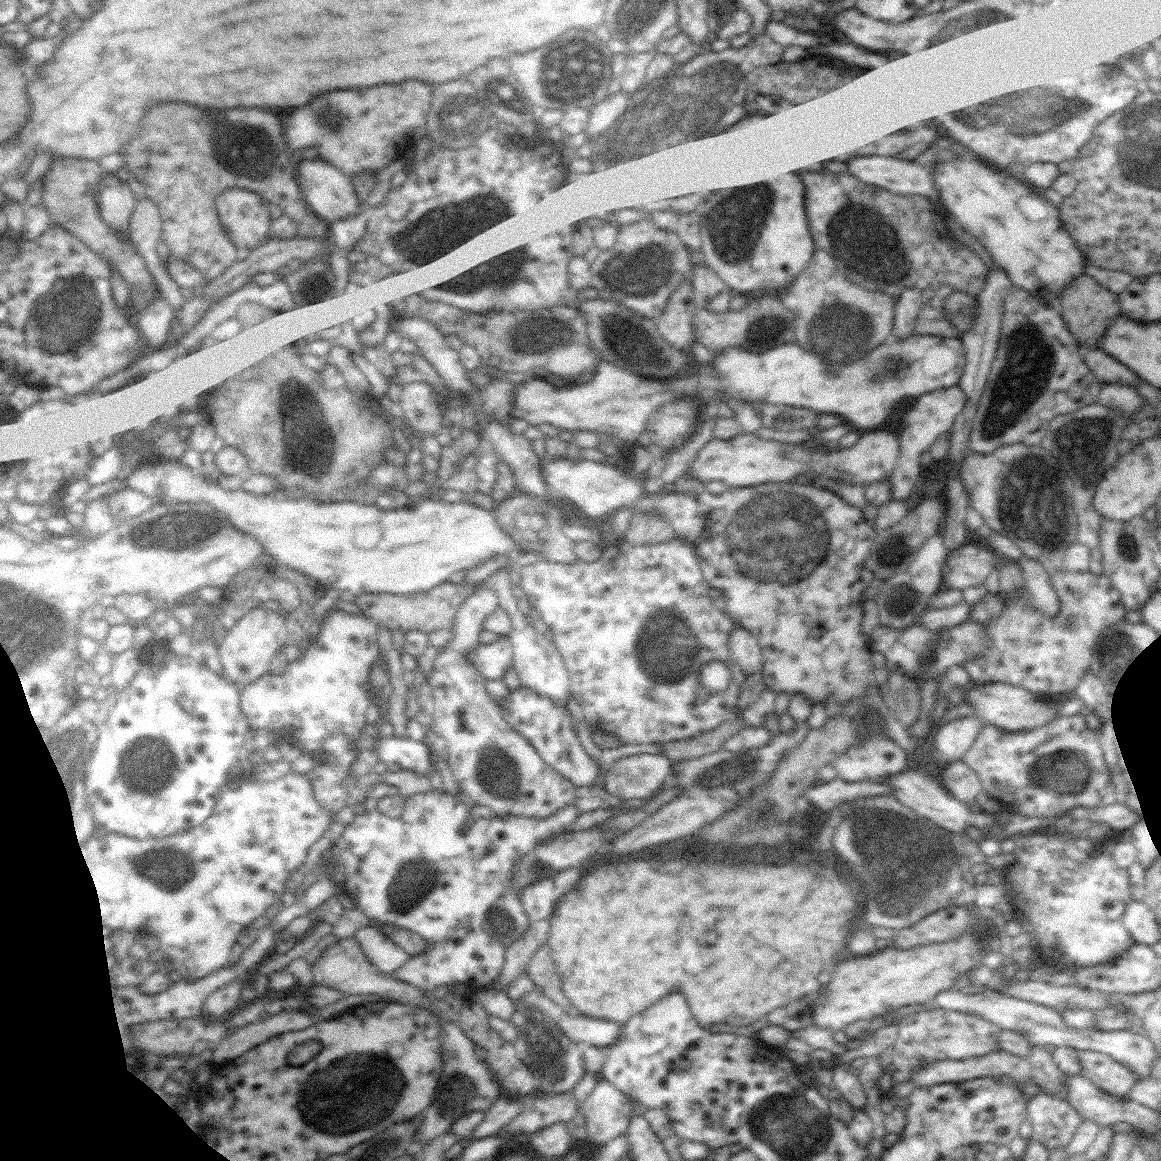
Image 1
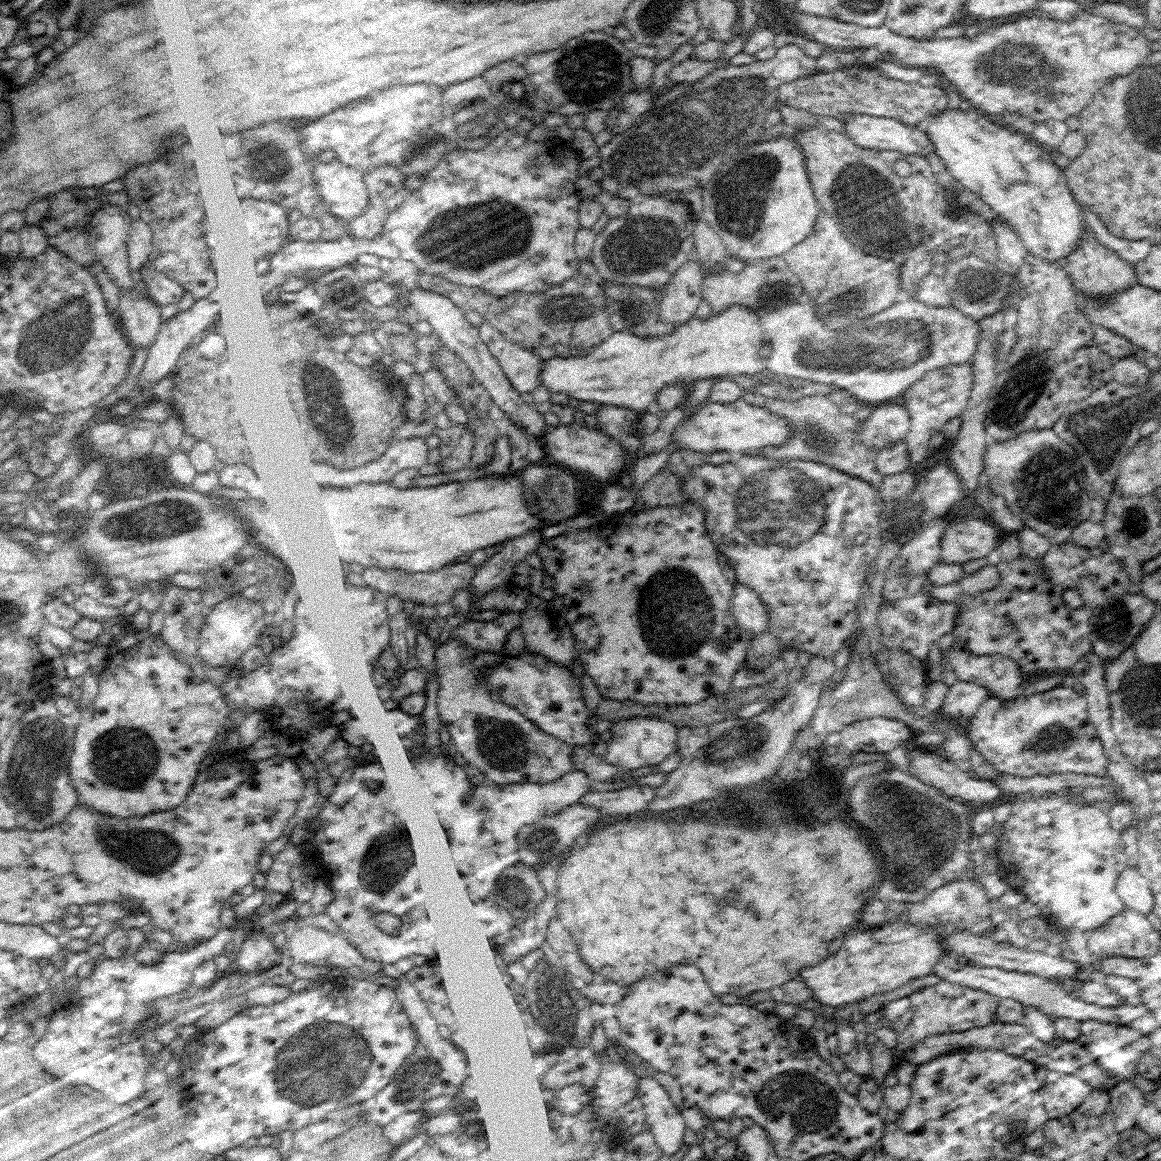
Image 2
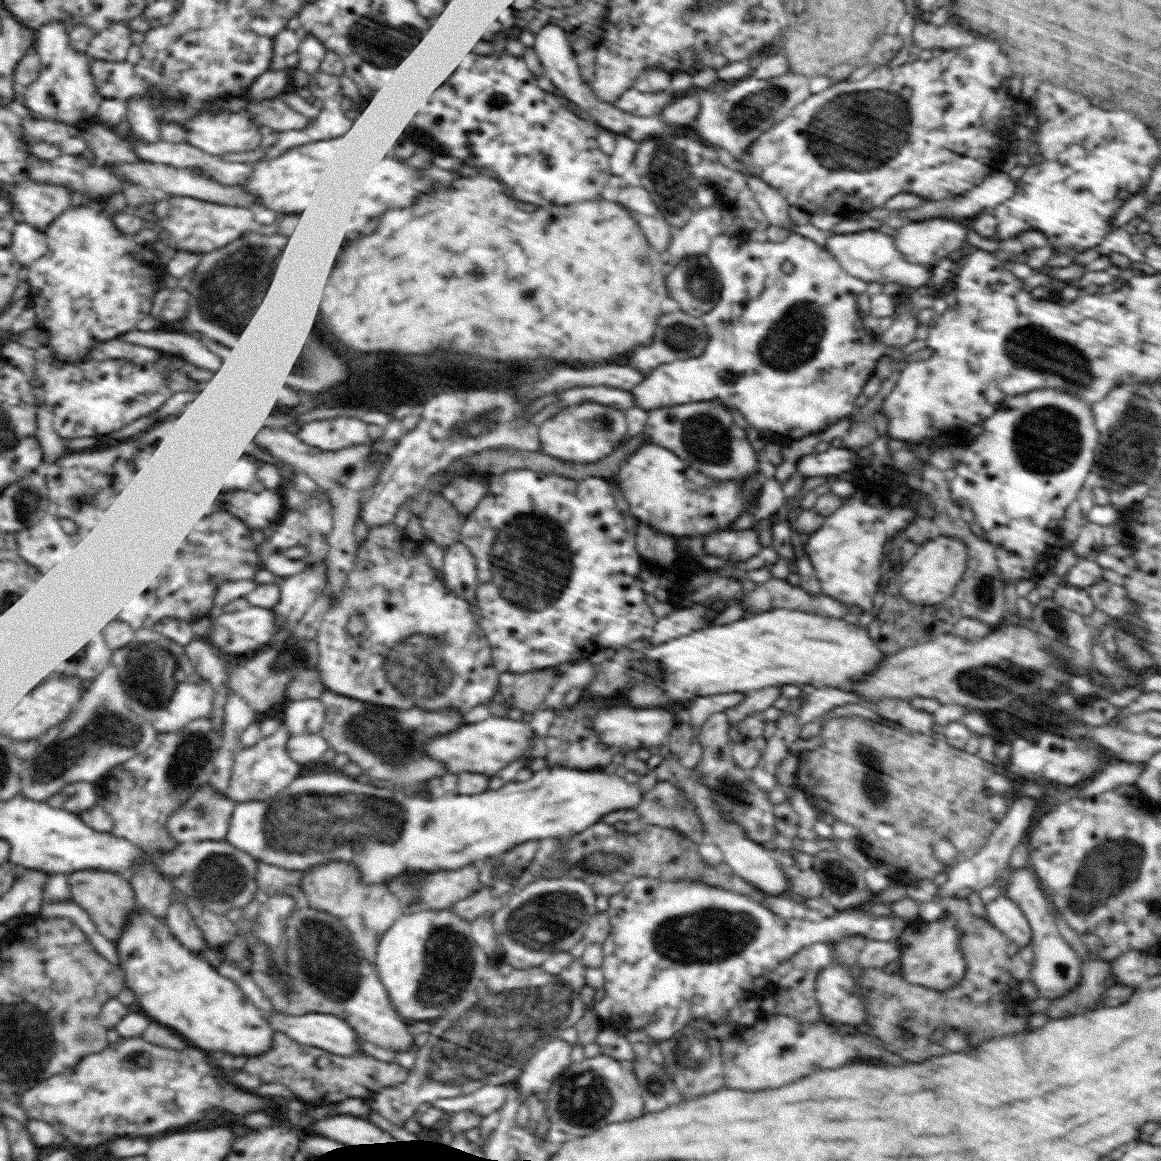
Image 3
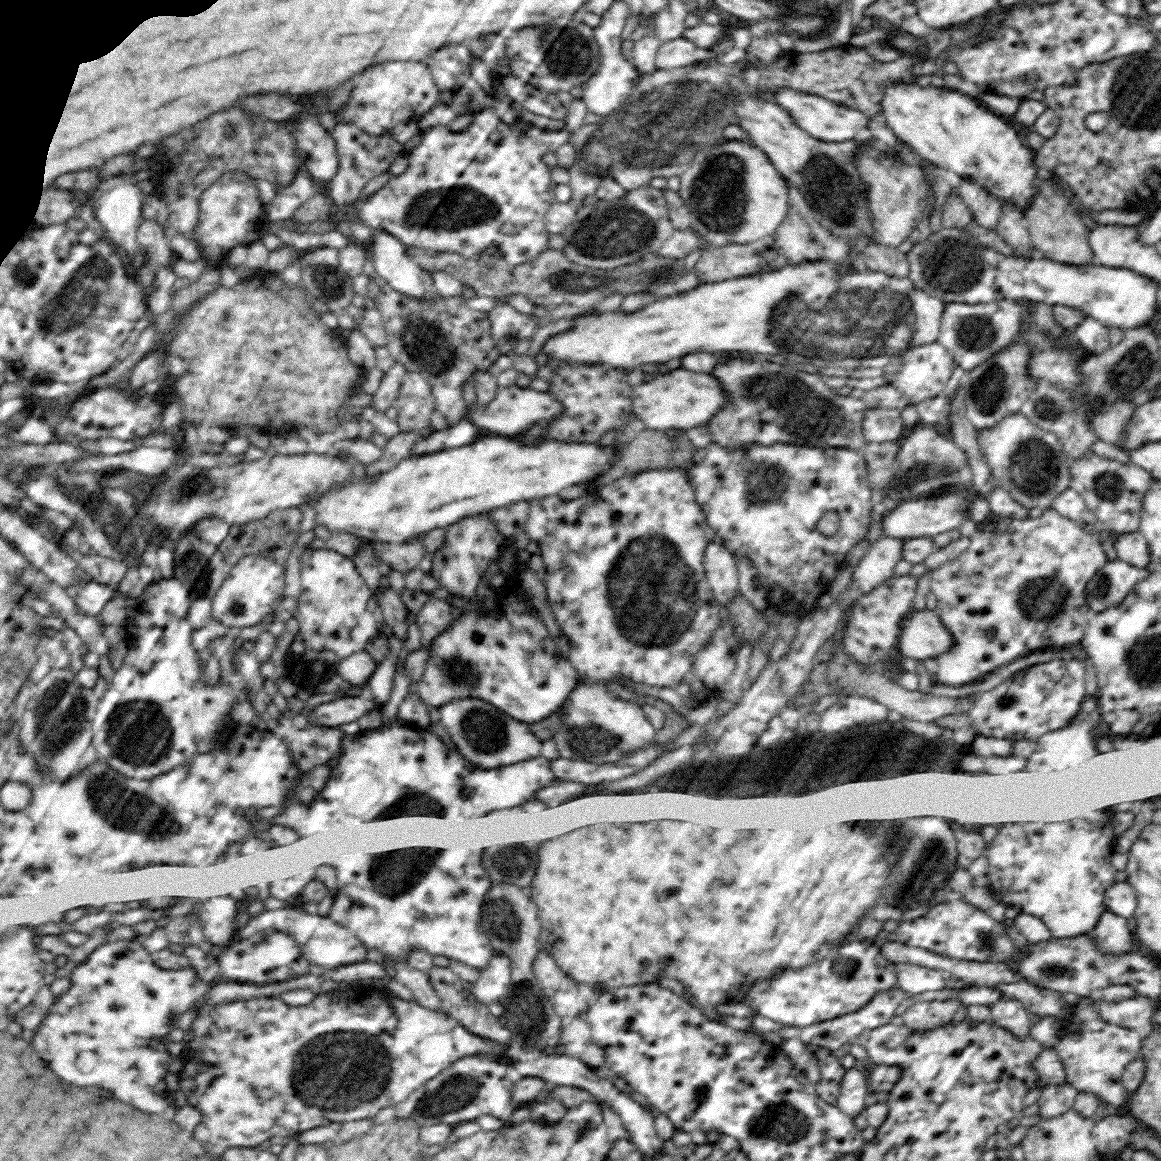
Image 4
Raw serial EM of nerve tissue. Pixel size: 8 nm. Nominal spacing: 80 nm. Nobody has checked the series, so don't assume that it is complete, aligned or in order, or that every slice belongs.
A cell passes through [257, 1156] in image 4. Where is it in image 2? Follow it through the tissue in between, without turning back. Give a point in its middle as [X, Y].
[261, 1158]

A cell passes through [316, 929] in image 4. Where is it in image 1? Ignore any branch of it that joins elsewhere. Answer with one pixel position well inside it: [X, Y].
[344, 967]

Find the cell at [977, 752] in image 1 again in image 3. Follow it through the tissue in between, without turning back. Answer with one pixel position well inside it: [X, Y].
[89, 399]

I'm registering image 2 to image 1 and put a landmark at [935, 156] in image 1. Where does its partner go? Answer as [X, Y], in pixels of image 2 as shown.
[944, 123]

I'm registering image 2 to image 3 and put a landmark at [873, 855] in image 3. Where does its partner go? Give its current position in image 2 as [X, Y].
[318, 319]

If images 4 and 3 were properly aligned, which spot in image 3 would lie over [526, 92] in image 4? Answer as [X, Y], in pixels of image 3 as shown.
[627, 1061]

